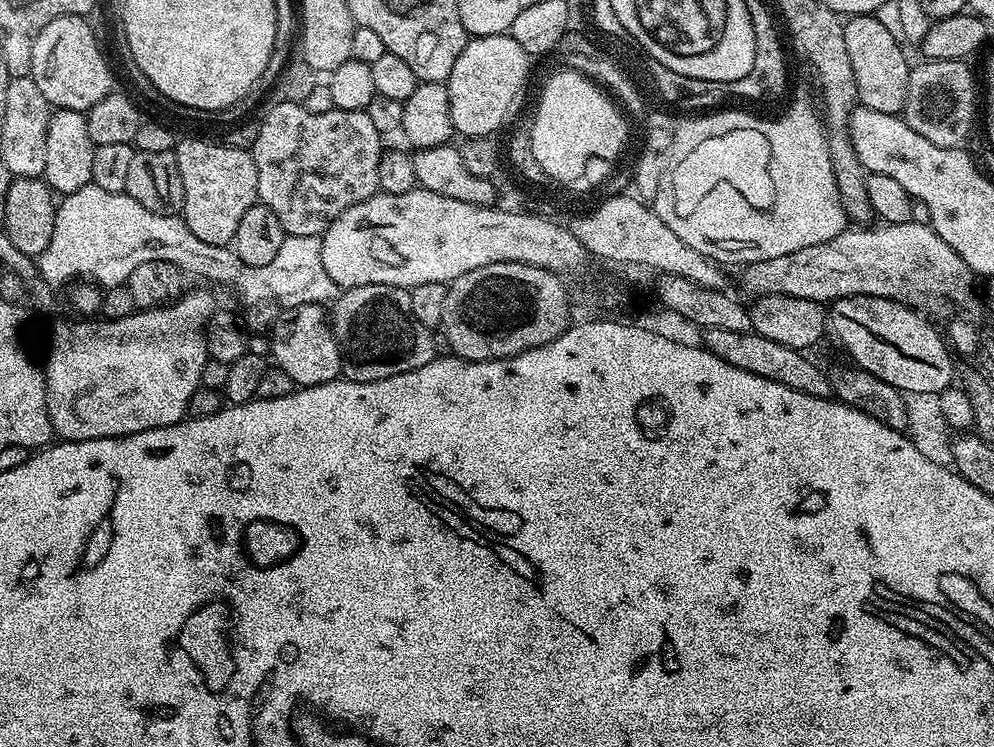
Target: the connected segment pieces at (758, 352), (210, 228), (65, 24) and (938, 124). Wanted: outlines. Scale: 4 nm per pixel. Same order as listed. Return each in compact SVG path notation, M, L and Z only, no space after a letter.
M709 328L703 329L702 336L704 336L704 340L702 340L703 347L707 348L710 354L714 354L718 358L722 358L722 362L730 362L730 366L738 366L742 370L750 370L750 374L758 374L762 378L770 378L770 382L782 382L782 386L790 386L790 390L802 390L806 394L814 394L815 396L832 396L832 383L830 382L830 378L828 377L828 372L825 369L820 369L818 365L815 364L814 361L811 360L811 355L805 354L799 348L791 348L790 346L782 346L782 342L770 342L770 338L762 338L754 331L751 332L739 332L738 330L710 330Z
M196 136L177 139L174 151L178 174L182 174L184 224L190 226L190 231L202 238L202 242L231 245L243 214L258 202L258 170L251 151L232 148L223 142L199 140Z
M59 16L40 31L34 42L31 77L53 109L87 113L108 96L106 72L110 62L104 57L100 40L88 22L83 16Z
M925 59L923 63L909 71L902 118L926 142L943 148L959 148L971 134L976 120L976 80L967 68L969 65L962 60Z

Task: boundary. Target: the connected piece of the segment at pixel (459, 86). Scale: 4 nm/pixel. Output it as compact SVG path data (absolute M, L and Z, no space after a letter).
M511 34L469 39L446 81L453 129L461 137L491 137L504 124L512 103L528 80L530 57Z

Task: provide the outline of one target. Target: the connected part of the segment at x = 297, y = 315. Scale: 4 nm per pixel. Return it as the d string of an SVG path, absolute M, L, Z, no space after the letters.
M303 304L285 308L272 324L271 359L275 367L286 370L295 384L301 388L318 386L341 375L340 351L332 333L329 313L323 304Z

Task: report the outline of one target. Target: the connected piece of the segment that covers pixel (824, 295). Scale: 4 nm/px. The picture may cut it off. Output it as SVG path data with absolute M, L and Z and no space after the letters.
M881 223L880 228L860 226L846 230L830 242L818 242L818 246L806 246L806 250L794 250L794 254L782 254L782 258L770 258L766 262L743 265L740 284L746 291L757 296L793 296L806 298L827 305L833 300L847 296L877 296L905 304L907 308L944 308L947 304L964 304L968 300L968 279L970 273L966 262L958 258L946 242L932 229L931 224Z

